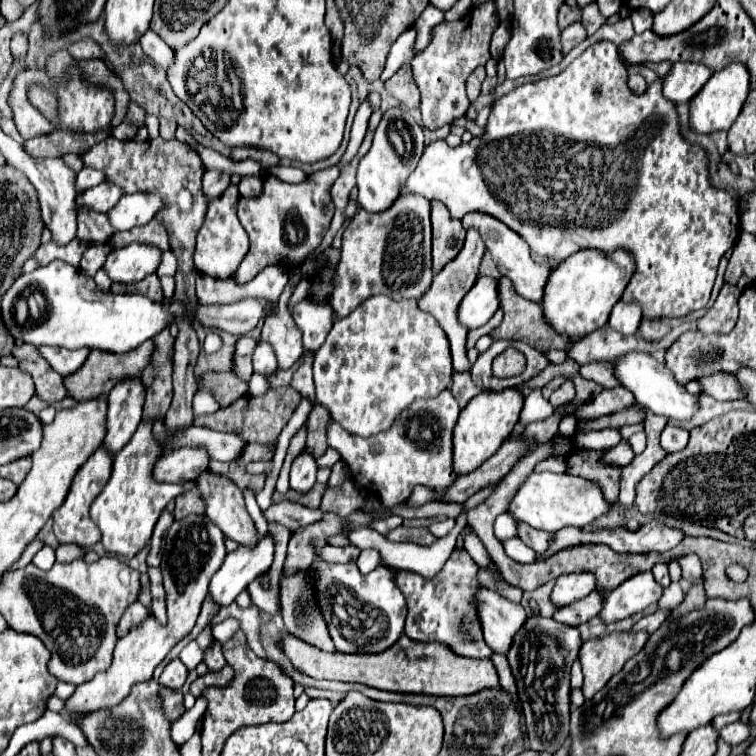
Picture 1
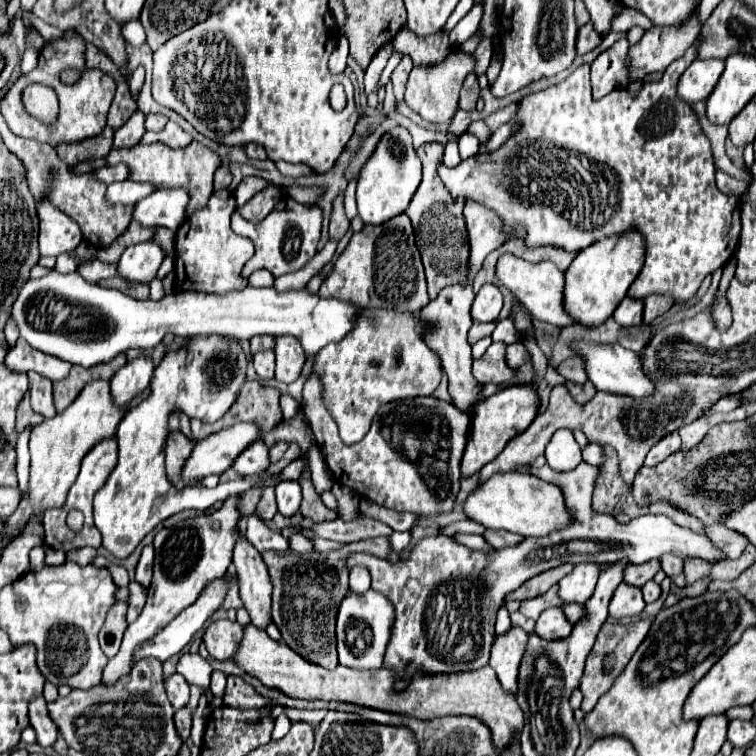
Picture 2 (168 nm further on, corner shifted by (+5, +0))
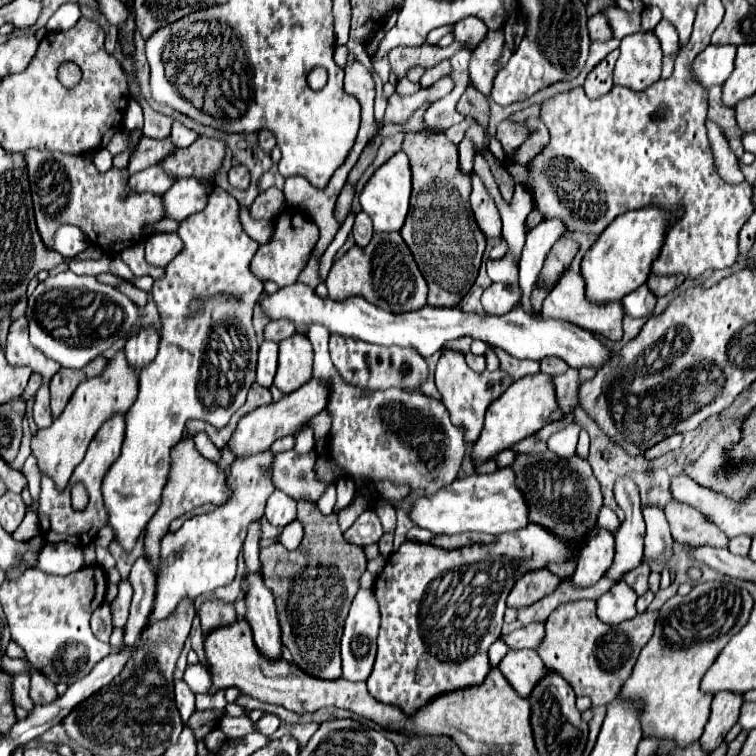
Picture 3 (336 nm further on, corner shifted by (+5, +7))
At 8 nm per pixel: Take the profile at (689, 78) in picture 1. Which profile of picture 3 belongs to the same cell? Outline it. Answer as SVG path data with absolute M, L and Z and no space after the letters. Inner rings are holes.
M707 46L693 64L695 76L705 88L721 86L735 68L735 46Z

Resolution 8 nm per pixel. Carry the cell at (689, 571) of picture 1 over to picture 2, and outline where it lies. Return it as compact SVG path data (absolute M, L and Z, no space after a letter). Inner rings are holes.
M663 555L661 557L661 567L669 577L677 577L683 573L683 559L675 555Z

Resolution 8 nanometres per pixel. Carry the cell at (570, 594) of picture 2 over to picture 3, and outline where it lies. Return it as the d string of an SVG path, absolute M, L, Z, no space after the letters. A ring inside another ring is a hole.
M599 528L583 546L579 554L579 564L573 576L575 586L591 586L599 582L611 568L615 558L615 534L611 530Z

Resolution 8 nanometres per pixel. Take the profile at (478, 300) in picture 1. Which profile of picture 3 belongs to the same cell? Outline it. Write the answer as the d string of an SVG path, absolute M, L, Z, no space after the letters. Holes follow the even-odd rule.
M491 284L483 292L483 308L487 314L501 316L513 310L515 306L521 304L521 288L519 286L507 286L507 284Z

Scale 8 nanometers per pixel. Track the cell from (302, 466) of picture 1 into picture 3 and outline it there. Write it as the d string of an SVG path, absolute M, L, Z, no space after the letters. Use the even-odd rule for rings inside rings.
M275 490L267 500L267 508L265 508L267 522L275 528L285 528L295 520L295 516L297 516L297 502L291 500L285 492Z

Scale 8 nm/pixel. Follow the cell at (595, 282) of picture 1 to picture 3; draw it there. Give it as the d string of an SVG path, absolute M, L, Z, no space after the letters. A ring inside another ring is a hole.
M647 206L639 210L631 210L623 216L617 216L607 230L599 236L599 240L589 248L581 262L581 274L585 278L587 286L587 298L591 302L615 302L645 284L645 280L651 274L651 266L657 260L667 230L673 228L673 224L683 216L683 212L673 210L665 212L659 206Z

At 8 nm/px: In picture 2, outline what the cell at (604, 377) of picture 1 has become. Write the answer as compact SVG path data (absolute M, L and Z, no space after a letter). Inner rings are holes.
M569 357L567 361L563 361L559 367L557 367L557 371L565 377L565 379L569 379L569 381L573 381L573 383L585 383L585 381L589 381L589 377L587 377L587 371L585 371L585 363L583 363L583 359L579 359L579 357Z

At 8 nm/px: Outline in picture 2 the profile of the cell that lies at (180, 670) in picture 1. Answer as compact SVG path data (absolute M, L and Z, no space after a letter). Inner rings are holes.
M173 673L165 679L165 691L175 709L183 707L189 701L189 683L179 673Z

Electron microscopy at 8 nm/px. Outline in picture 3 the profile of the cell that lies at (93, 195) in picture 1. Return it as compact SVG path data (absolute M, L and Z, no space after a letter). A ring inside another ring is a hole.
M151 166L151 168L145 168L143 172L137 172L129 178L129 186L131 190L137 190L137 192L153 192L153 194L163 194L167 192L173 182L177 178L167 174L163 170L163 166Z

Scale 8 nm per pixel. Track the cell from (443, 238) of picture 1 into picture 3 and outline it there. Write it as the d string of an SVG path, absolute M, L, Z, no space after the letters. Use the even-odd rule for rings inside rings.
M409 132L401 150L409 158L413 184L411 212L407 214L401 236L429 286L427 304L453 308L473 286L487 244L469 204L471 176L461 172L457 146L445 134Z

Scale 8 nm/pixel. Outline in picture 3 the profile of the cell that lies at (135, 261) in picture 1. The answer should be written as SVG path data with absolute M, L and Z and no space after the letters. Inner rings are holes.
M153 234L145 240L145 260L153 266L165 268L177 252L183 250L183 242L177 234Z

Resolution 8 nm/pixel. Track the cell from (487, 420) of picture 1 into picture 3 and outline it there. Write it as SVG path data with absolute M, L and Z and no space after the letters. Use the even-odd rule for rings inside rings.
M539 372L533 376L525 376L521 380L515 380L511 384L511 388L507 388L507 392L499 400L495 400L495 404L491 404L491 408L487 408L483 432L469 454L473 460L473 466L487 462L489 458L497 456L501 450L511 448L513 444L521 442L523 438L539 432L545 424L551 424L561 418L563 418L563 412L559 410L551 376Z

